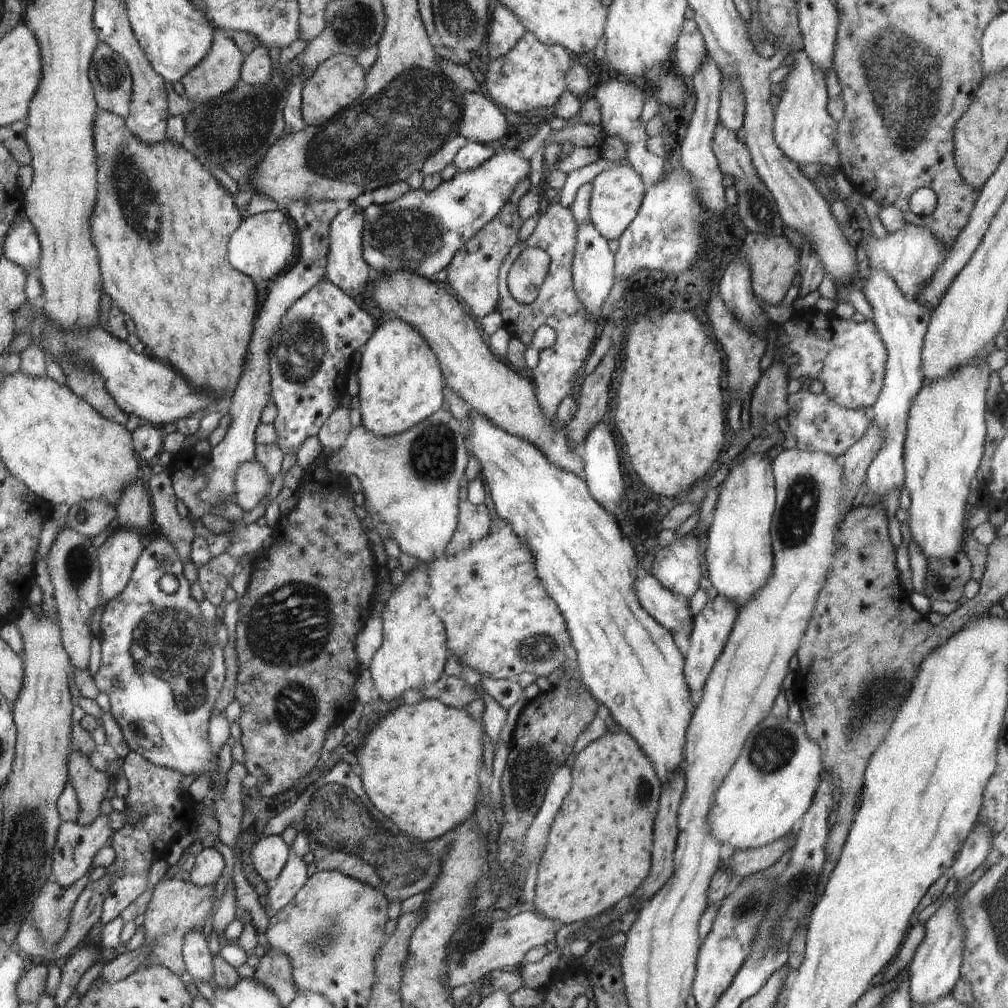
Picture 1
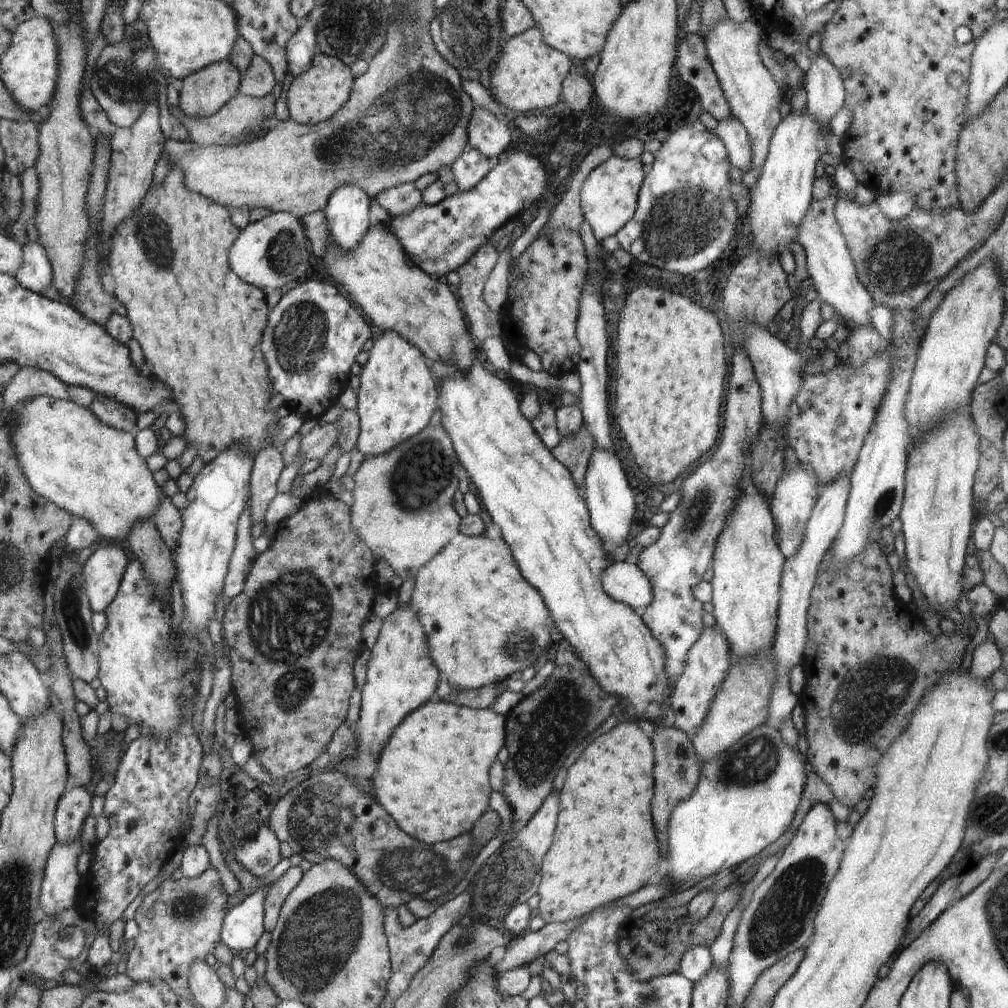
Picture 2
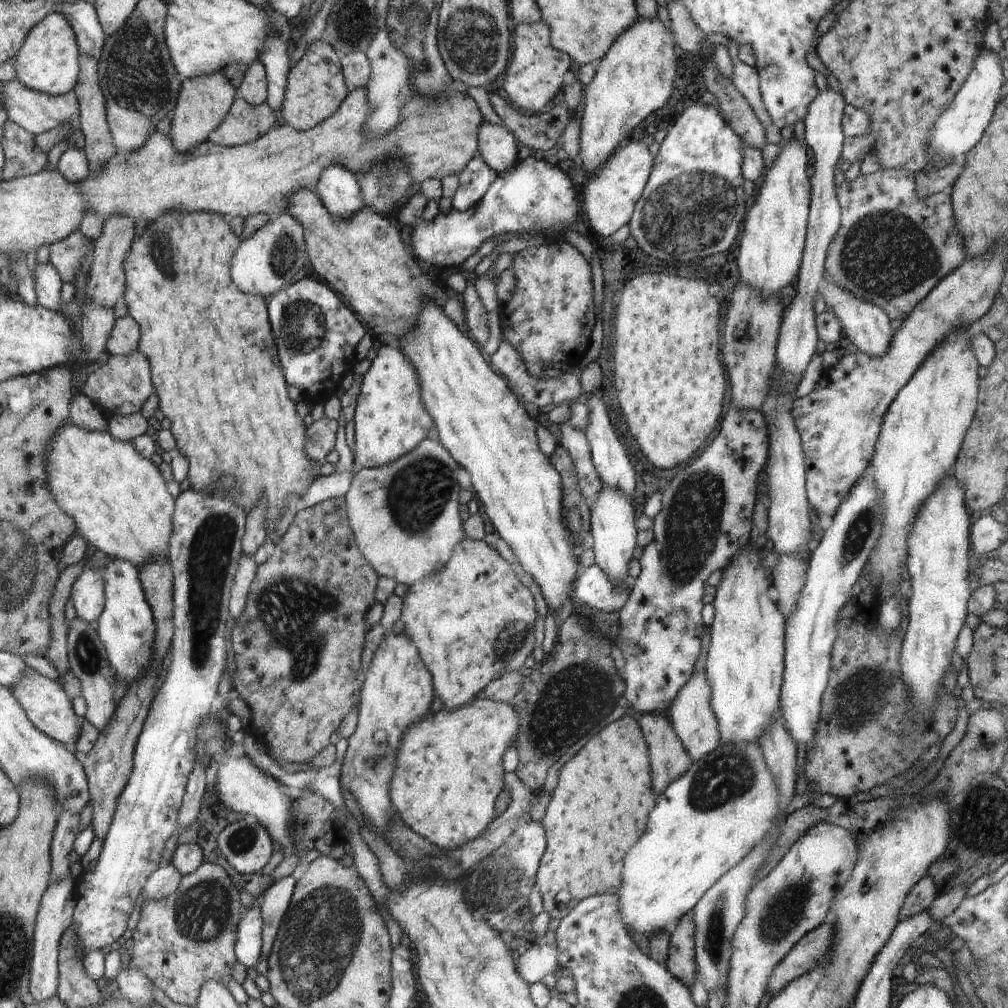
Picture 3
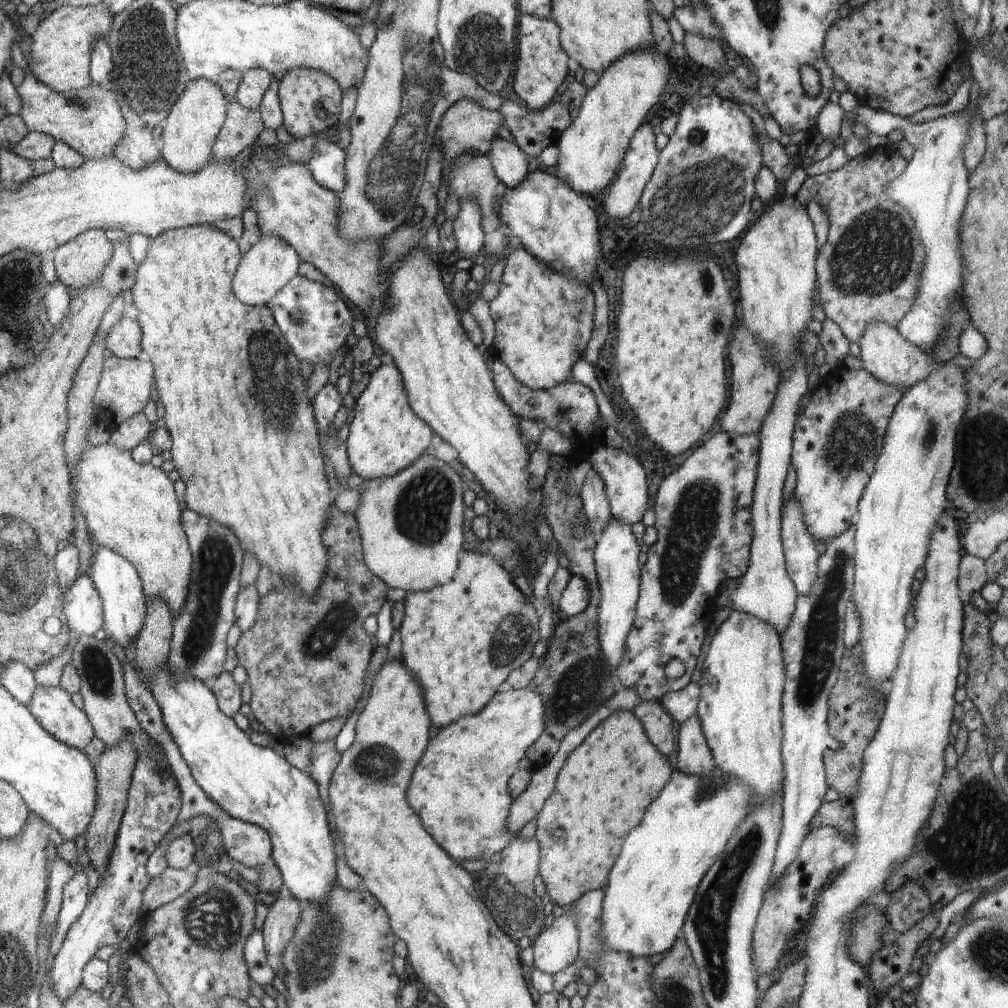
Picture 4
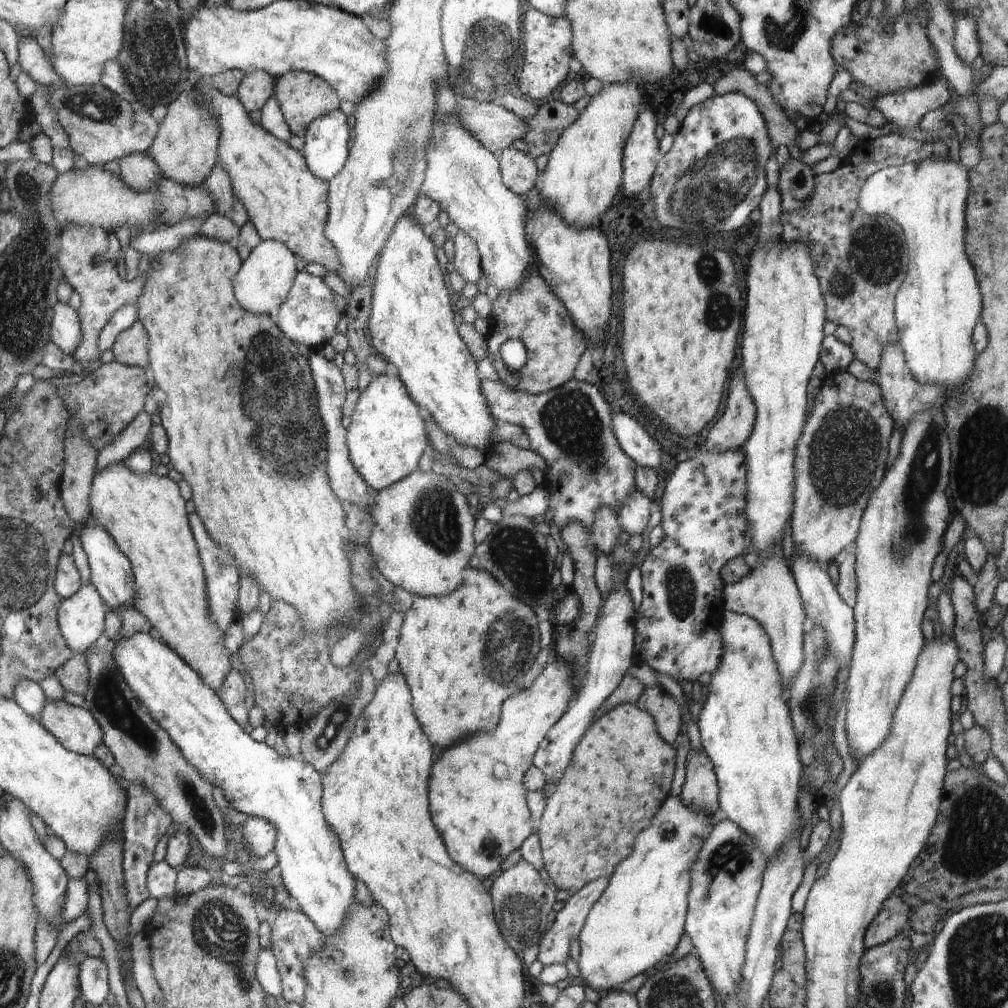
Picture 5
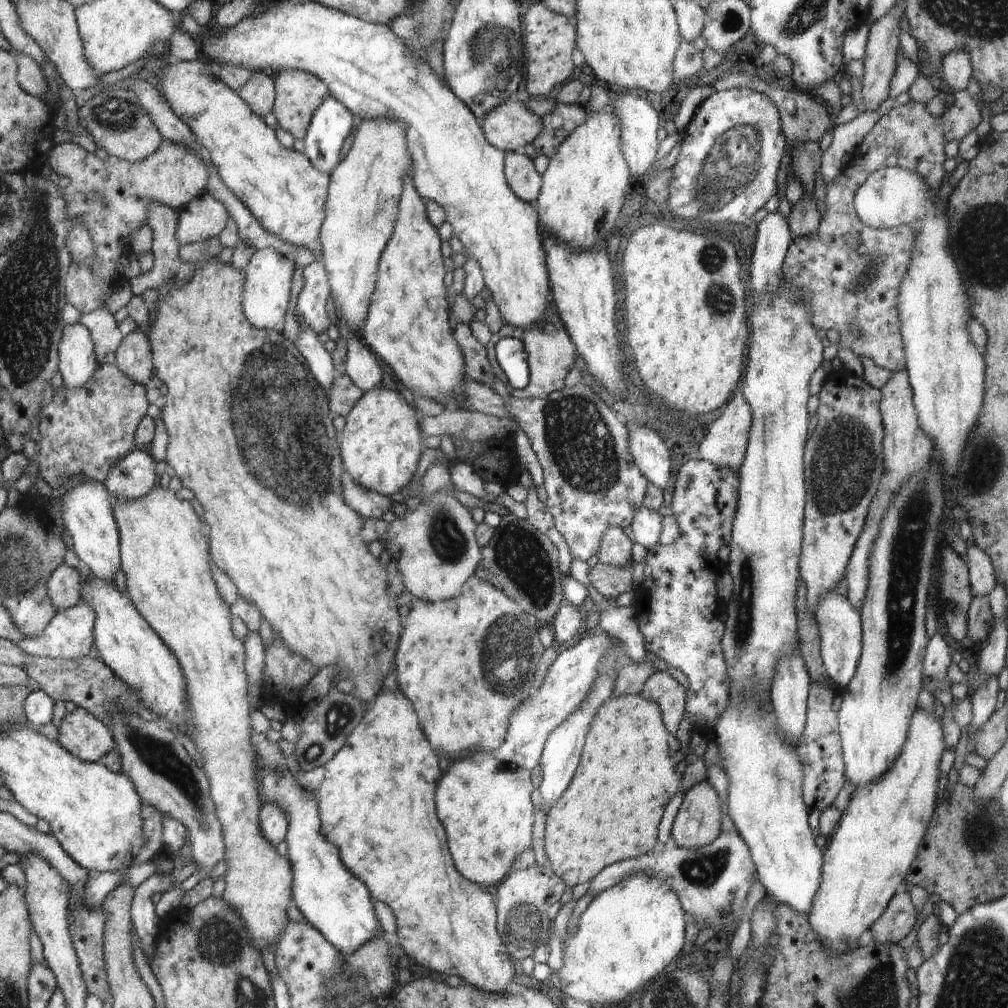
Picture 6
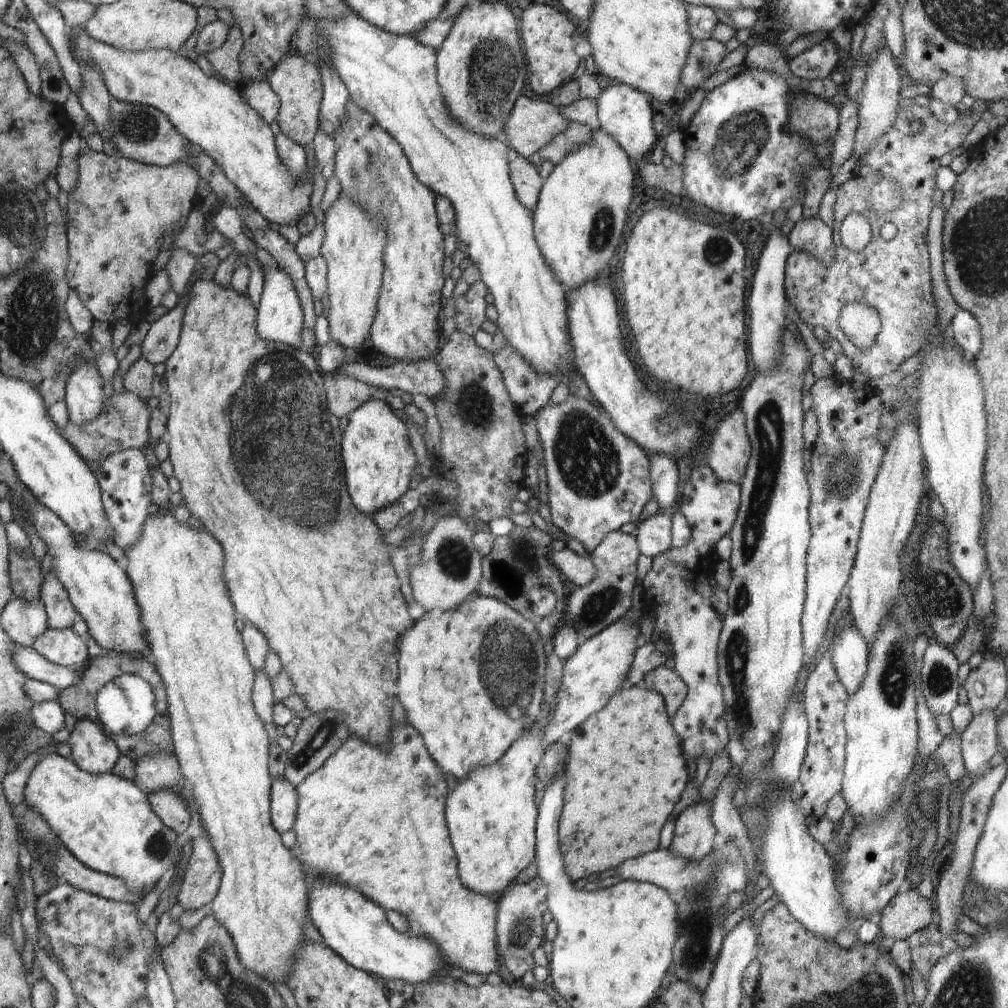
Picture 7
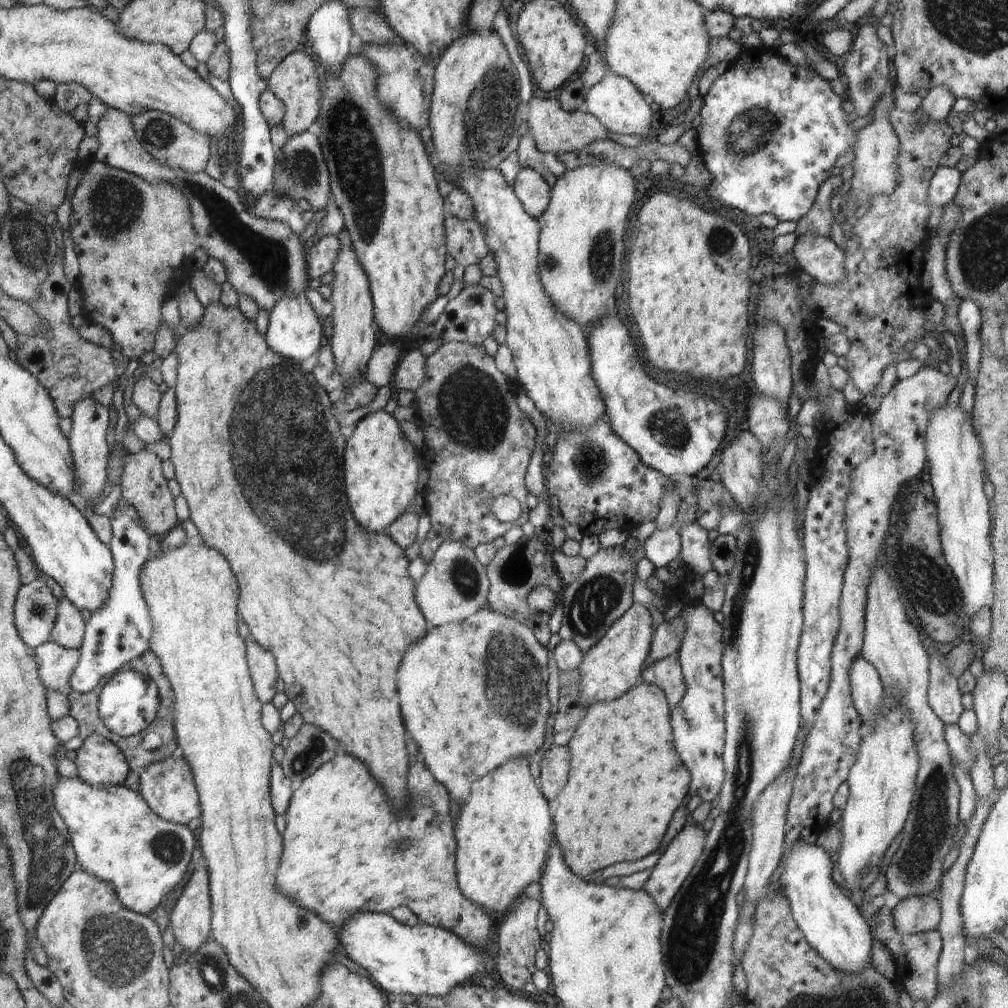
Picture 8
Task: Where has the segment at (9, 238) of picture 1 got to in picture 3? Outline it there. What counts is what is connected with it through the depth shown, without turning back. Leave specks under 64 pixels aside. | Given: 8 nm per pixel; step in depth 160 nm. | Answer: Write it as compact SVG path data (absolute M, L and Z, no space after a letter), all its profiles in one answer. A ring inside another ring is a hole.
M49 262L47 264L37 264L33 274L35 276L37 304L54 312L62 310L60 287L63 281L59 271Z

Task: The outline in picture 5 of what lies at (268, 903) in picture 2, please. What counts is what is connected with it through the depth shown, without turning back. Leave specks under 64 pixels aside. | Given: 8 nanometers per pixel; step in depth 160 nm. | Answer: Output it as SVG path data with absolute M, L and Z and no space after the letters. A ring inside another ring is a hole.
M278 909L279 913L271 925L271 951L274 953L277 969L281 976L281 995L288 1002L302 1004L306 990L303 962L312 953L318 952L323 945L324 935L317 926L299 909Z

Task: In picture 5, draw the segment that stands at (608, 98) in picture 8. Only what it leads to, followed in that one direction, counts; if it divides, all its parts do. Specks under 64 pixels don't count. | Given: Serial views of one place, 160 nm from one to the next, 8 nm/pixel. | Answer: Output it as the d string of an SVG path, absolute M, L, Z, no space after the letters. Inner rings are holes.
M644 106L639 108L639 117L631 137L628 137L626 153L624 153L624 196L638 196L650 182L656 168L652 162L658 152L658 138L654 136L656 120L650 112L644 112Z

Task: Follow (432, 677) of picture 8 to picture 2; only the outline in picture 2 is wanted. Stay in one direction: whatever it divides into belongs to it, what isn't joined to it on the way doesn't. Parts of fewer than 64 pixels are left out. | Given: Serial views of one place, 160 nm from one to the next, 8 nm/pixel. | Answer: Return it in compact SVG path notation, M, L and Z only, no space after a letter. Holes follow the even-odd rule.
M457 533L452 536L452 539L440 550L433 558L430 558L426 564L424 564L420 570L415 574L416 586L414 586L414 592L412 593L412 598L410 600L410 608L414 606L420 614L420 623L423 624L423 630L428 630L428 638L430 640L430 646L432 646L430 651L430 658L434 662L435 666L440 666L440 670L444 670L446 674L446 680L454 686L454 688L460 688L460 690L470 689L483 689L487 685L501 685L505 680L507 680L512 674L516 672L523 672L532 666L532 664L537 662L538 656L542 652L546 652L546 649L550 647L550 629L546 628L546 618L551 616L548 614L547 604L543 602L542 596L526 579L523 578L523 574L518 570L519 564L514 562L512 558L512 552L507 543L504 542L502 537L489 538L489 536L478 536L472 537L461 533Z

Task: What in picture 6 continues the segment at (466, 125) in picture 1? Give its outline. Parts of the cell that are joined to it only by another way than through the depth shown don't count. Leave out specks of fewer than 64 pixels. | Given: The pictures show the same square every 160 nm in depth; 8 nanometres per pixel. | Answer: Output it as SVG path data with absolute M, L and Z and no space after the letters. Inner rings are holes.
M517 151L507 153L506 177L511 189L524 202L537 200L542 177L534 169L533 160L528 155L519 154Z

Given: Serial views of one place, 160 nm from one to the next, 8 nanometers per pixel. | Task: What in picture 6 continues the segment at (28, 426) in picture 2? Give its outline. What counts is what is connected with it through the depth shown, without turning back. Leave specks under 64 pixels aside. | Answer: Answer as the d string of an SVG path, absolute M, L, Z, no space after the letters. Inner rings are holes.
M160 484L154 485L153 489L143 497L137 499L125 499L124 497L118 497L117 499L110 498L110 502L112 502L114 516L119 527L120 542L122 543L122 572L124 572L126 576L128 596L130 596L134 606L138 608L139 613L147 619L150 626L159 634L159 637L167 643L172 654L175 654L176 658L179 659L180 666L183 667L183 675L187 679L187 693L191 698L191 713L193 716L193 724L191 725L193 732L188 736L192 738L191 747L193 747L198 761L201 762L203 771L208 775L208 778L211 779L211 799L215 806L216 816L219 818L219 821L223 823L224 842L227 842L227 854L224 860L227 862L228 869L224 877L226 889L224 890L222 898L240 915L240 918L244 919L253 943L258 950L262 950L263 946L268 943L275 944L275 942L282 937L282 934L284 934L286 926L288 926L290 919L288 918L286 910L288 906L292 904L294 870L290 860L288 860L285 855L280 855L274 850L274 844L267 840L266 836L262 834L262 828L260 828L259 818L264 802L262 800L262 794L260 794L260 782L258 780L258 754L256 754L250 742L250 720L248 720L250 706L248 706L248 700L246 700L247 672L244 672L245 646L242 646L242 642L234 636L231 625L233 617L231 609L226 602L224 602L224 598L220 596L220 590L218 589L214 576L211 574L210 546L208 542L206 542L206 536L200 532L200 530L204 528L204 524L200 524L200 519L198 519L194 508L190 506L190 502L178 498L176 493L169 487L163 488Z

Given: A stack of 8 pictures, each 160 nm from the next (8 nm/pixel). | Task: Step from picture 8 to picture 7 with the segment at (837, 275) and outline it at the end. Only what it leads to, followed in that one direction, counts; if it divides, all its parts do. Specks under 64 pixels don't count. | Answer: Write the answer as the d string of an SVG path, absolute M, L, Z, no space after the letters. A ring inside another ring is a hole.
M802 217L787 234L792 249L806 251L821 261L832 260L834 254L831 228L820 217Z

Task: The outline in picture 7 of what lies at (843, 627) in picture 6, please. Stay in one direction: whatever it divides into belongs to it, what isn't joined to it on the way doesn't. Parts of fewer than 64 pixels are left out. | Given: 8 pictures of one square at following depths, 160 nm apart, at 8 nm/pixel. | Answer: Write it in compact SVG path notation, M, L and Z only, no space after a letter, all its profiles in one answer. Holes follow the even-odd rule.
M854 624L842 629L831 644L831 659L840 682L851 695L862 684L869 646Z

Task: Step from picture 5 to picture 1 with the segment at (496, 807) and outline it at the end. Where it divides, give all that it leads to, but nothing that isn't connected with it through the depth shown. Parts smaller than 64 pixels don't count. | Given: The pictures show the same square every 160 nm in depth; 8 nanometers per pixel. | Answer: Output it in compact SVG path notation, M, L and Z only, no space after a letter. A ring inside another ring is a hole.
M435 699L418 704L400 706L389 711L382 722L368 730L358 750L358 765L363 768L362 780L368 799L388 819L395 822L401 832L422 842L434 840L454 826L463 825L476 809L478 768L482 758L482 730L478 722L470 720L465 709L448 708Z

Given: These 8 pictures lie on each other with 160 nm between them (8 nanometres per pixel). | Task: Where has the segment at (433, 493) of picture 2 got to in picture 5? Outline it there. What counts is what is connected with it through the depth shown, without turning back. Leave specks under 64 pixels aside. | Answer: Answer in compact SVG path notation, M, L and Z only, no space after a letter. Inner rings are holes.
M439 469L432 471L416 470L402 481L395 482L390 488L378 491L375 505L371 508L374 526L369 536L369 548L375 566L394 586L404 588L410 594L421 597L440 596L454 593L462 582L462 572L474 554L474 516L464 494L458 492L456 483Z

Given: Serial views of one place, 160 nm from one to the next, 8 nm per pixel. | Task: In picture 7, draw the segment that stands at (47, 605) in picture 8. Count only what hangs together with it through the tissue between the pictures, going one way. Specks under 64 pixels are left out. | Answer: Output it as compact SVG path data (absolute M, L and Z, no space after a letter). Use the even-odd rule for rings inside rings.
M16 597L3 610L2 628L14 644L31 647L50 626L41 600L29 603Z

